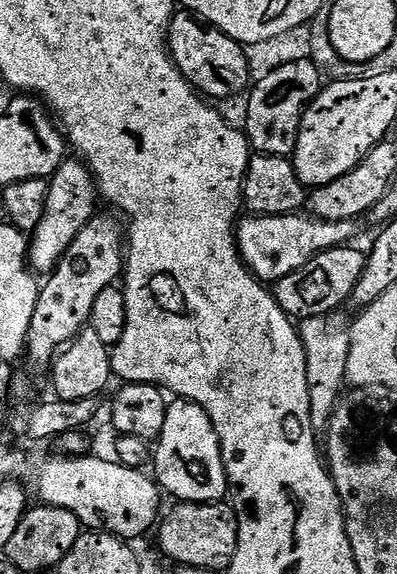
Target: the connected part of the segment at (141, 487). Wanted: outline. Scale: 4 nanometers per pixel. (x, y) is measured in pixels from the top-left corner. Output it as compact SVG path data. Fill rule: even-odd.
M93 455L55 456L38 462L32 469L32 477L36 480L36 493L41 497L39 500L43 504L70 511L70 515L78 518L85 530L93 533L108 533L129 543L135 542L135 537L142 536L152 524L152 528L157 524L161 516L162 490L155 476L149 475L143 469L131 469L121 465L115 459L107 461L104 457L92 457Z

